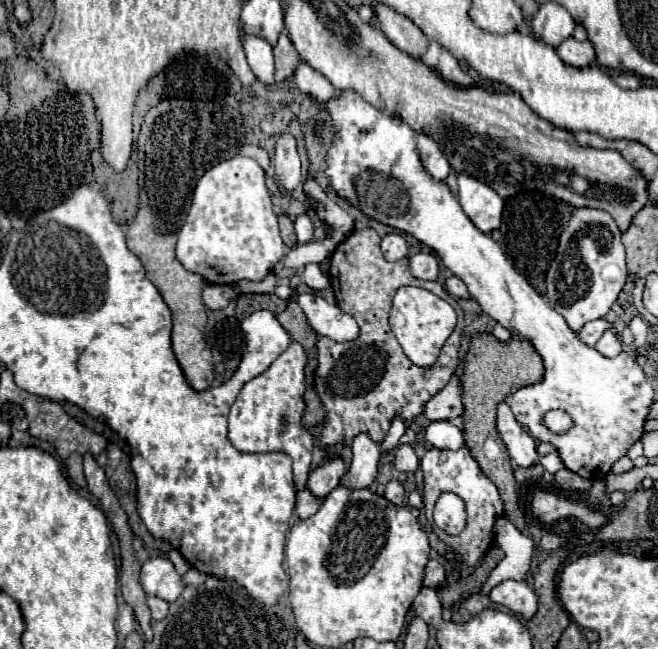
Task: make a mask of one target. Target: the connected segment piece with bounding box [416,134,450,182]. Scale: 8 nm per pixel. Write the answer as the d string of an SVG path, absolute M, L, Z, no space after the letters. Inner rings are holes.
M422 134L422 140L420 138L416 140L416 148L418 148L418 154L420 154L424 170L434 180L444 182L446 176L448 176L448 172L450 172L450 166L448 166L448 160L444 158L444 154L440 152L440 148L436 146L436 142L432 142L432 138L428 138L426 134Z

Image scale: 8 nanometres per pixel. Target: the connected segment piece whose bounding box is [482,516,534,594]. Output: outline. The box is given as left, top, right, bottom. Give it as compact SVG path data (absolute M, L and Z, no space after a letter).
M498 516L494 522L494 538L504 550L504 558L492 570L486 584L482 586L482 594L488 594L492 586L512 578L512 580L526 580L530 572L534 542L528 536L522 536L520 530L506 518Z

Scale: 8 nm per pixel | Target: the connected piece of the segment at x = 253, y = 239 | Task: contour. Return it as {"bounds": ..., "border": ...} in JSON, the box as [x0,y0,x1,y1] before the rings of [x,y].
{"bounds":[175,154,286,284],"border":[[[238,154],[230,160],[216,164],[198,180],[192,198],[192,208],[178,234],[175,248],[176,258],[184,264],[186,270],[202,274],[206,282],[212,284],[236,284],[244,278],[258,282],[266,276],[266,272],[274,270],[276,262],[284,258],[284,252],[286,246],[280,238],[278,218],[272,210],[270,194],[264,182],[264,170],[258,166],[258,162]]]}

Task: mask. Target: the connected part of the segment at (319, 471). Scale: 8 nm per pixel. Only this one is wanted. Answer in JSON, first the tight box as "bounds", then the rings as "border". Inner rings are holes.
{"bounds":[308,456,346,498],"border":[[[334,456],[334,458],[328,458],[322,466],[314,468],[310,474],[308,474],[308,488],[312,490],[312,494],[324,498],[328,496],[340,482],[340,476],[346,472],[346,466],[344,466],[344,460],[342,456]]]}

